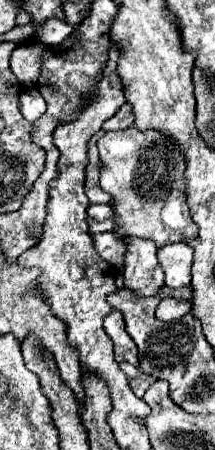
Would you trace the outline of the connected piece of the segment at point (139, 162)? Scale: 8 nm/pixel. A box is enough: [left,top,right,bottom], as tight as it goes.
[98,127,198,247]

